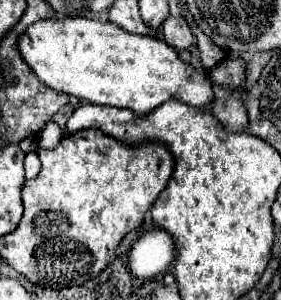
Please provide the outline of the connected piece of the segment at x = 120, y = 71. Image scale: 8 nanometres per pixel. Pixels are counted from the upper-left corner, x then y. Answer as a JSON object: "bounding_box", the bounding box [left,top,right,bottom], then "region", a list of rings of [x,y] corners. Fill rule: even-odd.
{"bounding_box":[18,16,212,116],"region":[[[84,16],[38,20],[30,28],[26,28],[26,34],[18,36],[18,52],[22,60],[30,66],[30,70],[34,70],[40,82],[44,82],[56,92],[76,96],[82,102],[128,108],[138,116],[148,114],[150,110],[168,100],[186,102],[198,108],[212,102],[212,82],[204,72],[198,72],[190,64],[182,62],[176,50],[170,48],[166,42],[156,40],[152,36],[130,34],[112,22],[88,20]]]}

